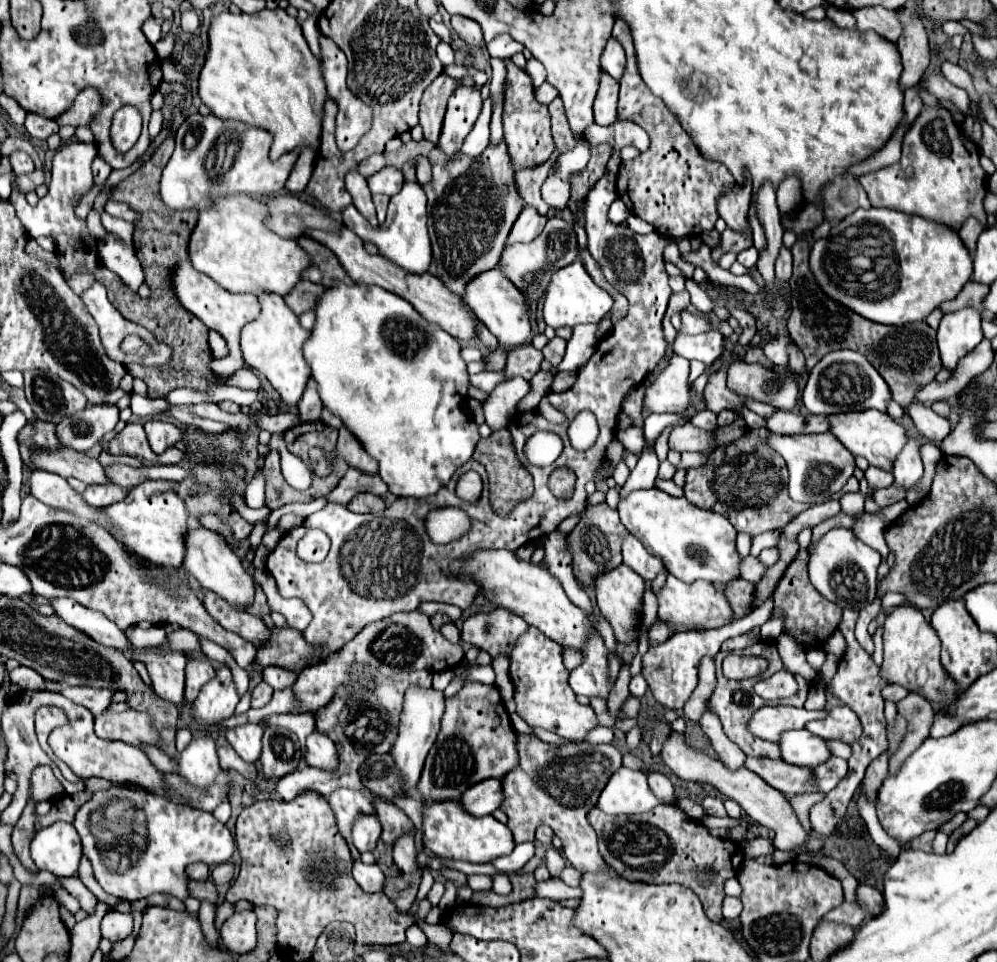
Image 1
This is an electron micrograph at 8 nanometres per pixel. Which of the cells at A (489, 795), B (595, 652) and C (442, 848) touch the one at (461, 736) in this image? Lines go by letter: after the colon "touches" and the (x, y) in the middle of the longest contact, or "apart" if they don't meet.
A: touches (476, 783)
B: apart
C: touches (441, 801)

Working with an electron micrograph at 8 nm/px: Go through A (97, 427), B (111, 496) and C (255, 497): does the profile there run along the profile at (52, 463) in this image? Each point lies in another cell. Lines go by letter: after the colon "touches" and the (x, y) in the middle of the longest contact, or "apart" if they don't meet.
A: touches (74, 449)
B: touches (99, 484)
C: apart

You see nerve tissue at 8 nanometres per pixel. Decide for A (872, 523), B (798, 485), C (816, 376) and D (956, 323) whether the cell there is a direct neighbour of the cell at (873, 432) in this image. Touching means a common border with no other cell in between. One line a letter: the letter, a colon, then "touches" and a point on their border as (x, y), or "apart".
A: apart
B: touches (842, 443)
C: touches (857, 410)
D: apart

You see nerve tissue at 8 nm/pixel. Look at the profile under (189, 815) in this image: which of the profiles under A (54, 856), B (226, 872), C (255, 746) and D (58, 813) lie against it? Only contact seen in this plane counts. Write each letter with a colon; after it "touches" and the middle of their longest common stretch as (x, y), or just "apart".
A: touches (79, 837)
B: touches (219, 863)
C: apart
D: touches (89, 800)

